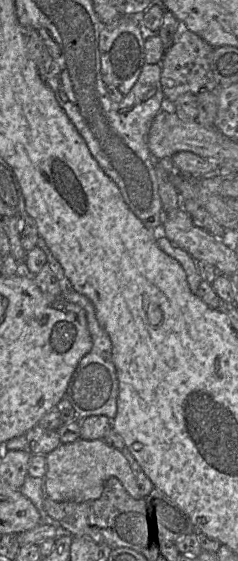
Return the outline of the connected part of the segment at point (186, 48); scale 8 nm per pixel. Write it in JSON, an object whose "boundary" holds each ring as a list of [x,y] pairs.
{"boundary":[[[178,22],[173,43],[164,52],[160,62],[160,81],[166,105],[172,105],[182,94],[197,95],[201,91],[216,92],[219,89],[210,68],[212,50],[207,42],[189,31],[183,22]]]}

